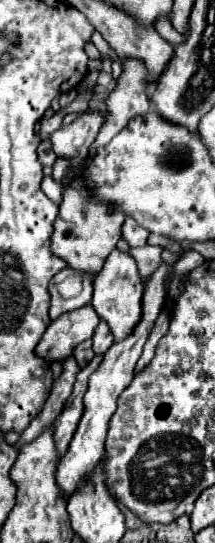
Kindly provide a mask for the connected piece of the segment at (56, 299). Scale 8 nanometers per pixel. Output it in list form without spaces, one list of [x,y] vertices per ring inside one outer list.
[[[66,268],[58,272],[50,280],[50,318],[58,318],[62,312],[70,312],[76,308],[82,308],[90,304],[90,292],[92,292],[94,276],[88,272],[80,272],[72,268]]]

